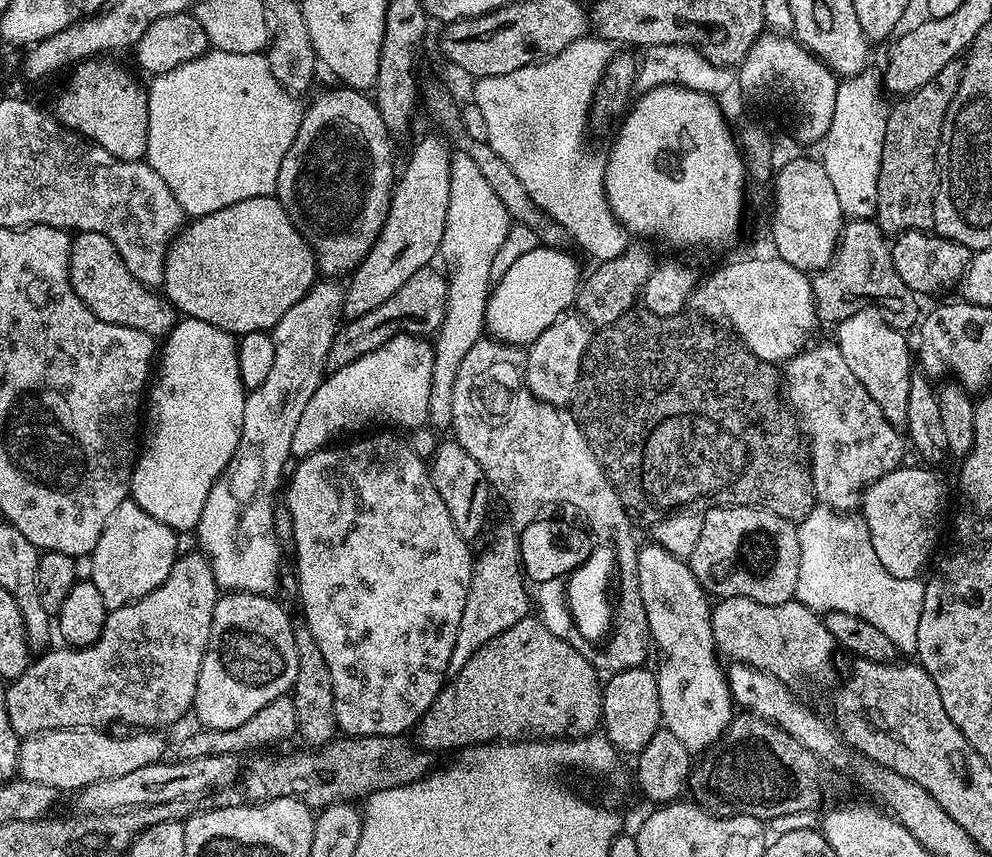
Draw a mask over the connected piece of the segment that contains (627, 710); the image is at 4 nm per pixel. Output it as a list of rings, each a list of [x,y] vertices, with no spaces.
[[[644,666],[623,669],[621,672],[611,673],[607,679],[602,688],[600,707],[603,735],[608,737],[617,753],[639,754],[646,746],[646,742],[650,742],[650,738],[654,738],[656,731],[662,727],[655,671]]]

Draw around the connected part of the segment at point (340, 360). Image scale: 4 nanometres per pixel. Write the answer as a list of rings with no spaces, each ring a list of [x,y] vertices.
[[[429,266],[418,270],[418,274],[414,274],[414,278],[409,278],[393,296],[386,298],[382,306],[370,310],[370,314],[354,316],[341,323],[334,334],[334,342],[330,342],[327,371],[334,373],[349,368],[354,362],[363,360],[366,354],[379,352],[383,344],[396,336],[428,338],[439,333],[446,314],[448,282],[443,271],[435,272],[434,269],[435,267]]]

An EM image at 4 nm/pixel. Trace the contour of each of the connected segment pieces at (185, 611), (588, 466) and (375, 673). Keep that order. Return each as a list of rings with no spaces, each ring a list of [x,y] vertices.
[[[195,551],[185,556],[183,553],[174,562],[166,582],[162,582],[158,590],[150,590],[150,594],[126,606],[111,609],[98,642],[85,648],[53,647],[37,655],[27,670],[7,685],[6,714],[17,736],[36,736],[55,728],[103,729],[119,720],[124,724],[136,724],[132,726],[140,730],[156,730],[164,726],[160,724],[172,724],[179,716],[193,711],[198,674],[208,649],[218,599],[212,562],[203,551]]]
[[[482,338],[466,350],[466,358],[456,371],[453,394],[453,420],[451,435],[482,466],[484,476],[493,489],[500,488],[508,499],[508,516],[511,527],[524,529],[537,519],[543,504],[565,504],[575,510],[582,502],[600,498],[604,504],[610,502],[610,492],[616,492],[608,480],[604,467],[598,462],[594,450],[586,442],[580,423],[567,407],[543,404],[524,383],[526,356],[515,344],[503,344],[495,338]]]
[[[368,436],[365,440],[356,440],[353,444],[348,444],[345,448],[335,448],[329,446],[320,448],[314,454],[303,457],[300,464],[292,472],[292,481],[288,484],[288,501],[286,507],[292,519],[292,544],[296,548],[296,580],[300,583],[300,604],[304,607],[303,623],[314,634],[314,642],[318,642],[318,650],[322,650],[322,655],[326,658],[326,666],[330,666],[330,678],[334,678],[334,714],[336,715],[336,727],[345,736],[404,736],[408,731],[415,729],[416,724],[426,714],[426,710],[434,702],[434,698],[440,693],[441,688],[446,683],[449,675],[448,663],[450,654],[454,650],[454,638],[458,638],[458,622],[462,622],[462,610],[466,610],[466,594],[470,590],[472,581],[472,565],[474,563],[474,552],[471,552],[469,541],[464,540],[454,530],[454,522],[450,522],[450,510],[446,510],[446,502],[438,498],[438,490],[434,490],[432,485],[432,474],[425,457],[414,454],[414,450],[403,439],[395,440],[392,436]]]

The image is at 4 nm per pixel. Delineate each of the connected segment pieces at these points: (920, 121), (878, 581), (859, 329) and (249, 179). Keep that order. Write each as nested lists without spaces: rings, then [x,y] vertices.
[[[959,59],[946,62],[926,86],[909,92],[891,105],[886,122],[885,146],[882,147],[881,174],[878,175],[878,204],[874,217],[876,225],[884,231],[885,237],[895,238],[902,232],[923,232],[932,228],[934,202],[940,188],[940,135],[944,129],[946,110],[958,94],[958,82],[962,82],[963,63]]]
[[[823,506],[813,507],[812,513],[805,520],[799,521],[800,555],[820,556],[820,608],[821,613],[841,612],[854,614],[858,618],[866,618],[866,622],[878,626],[890,642],[894,642],[897,653],[915,653],[918,646],[918,618],[922,618],[922,598],[924,584],[919,579],[894,578],[878,562],[878,554],[874,554],[874,542],[870,538],[870,530],[863,519],[856,514],[841,514]]]
[[[871,306],[847,316],[835,325],[834,343],[840,347],[846,366],[854,373],[854,378],[866,386],[866,394],[878,402],[878,410],[894,426],[907,425],[906,409],[910,399],[910,378],[914,371],[914,356],[908,353],[908,340],[903,331],[892,328],[884,317]]]
[[[212,48],[190,62],[182,62],[182,66],[178,66],[174,70],[164,72],[160,76],[152,76],[150,82],[152,85],[149,83],[146,88],[148,94],[148,155],[146,163],[156,171],[158,178],[162,178],[162,182],[166,182],[166,186],[170,186],[174,198],[178,198],[178,206],[182,206],[185,217],[199,218],[206,214],[214,214],[214,210],[234,206],[234,202],[242,202],[246,198],[270,196],[275,193],[278,170],[282,170],[282,158],[286,158],[286,150],[290,150],[290,146],[298,134],[302,104],[299,99],[293,98],[280,85],[278,78],[274,78],[274,74],[270,74],[267,55],[257,52],[254,54],[230,54],[226,50]]]

